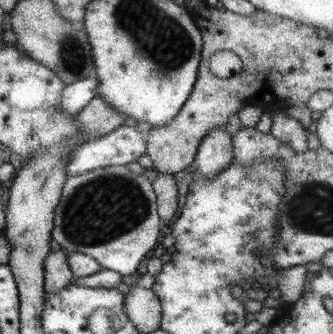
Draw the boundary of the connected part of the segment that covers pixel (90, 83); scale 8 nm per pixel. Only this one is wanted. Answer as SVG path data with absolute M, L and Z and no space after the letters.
M95 76L70 83L62 93L62 112L77 115L95 96L99 95L99 82Z

